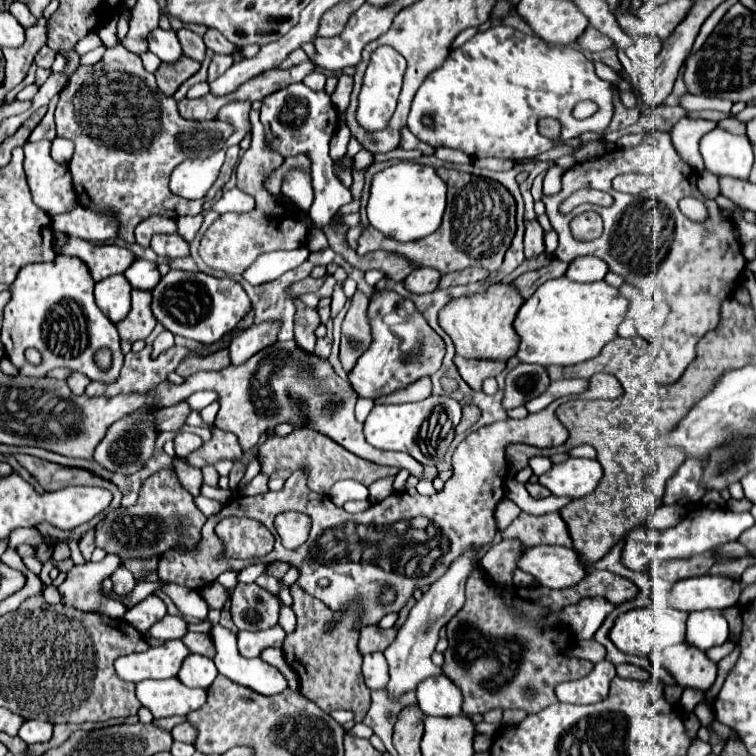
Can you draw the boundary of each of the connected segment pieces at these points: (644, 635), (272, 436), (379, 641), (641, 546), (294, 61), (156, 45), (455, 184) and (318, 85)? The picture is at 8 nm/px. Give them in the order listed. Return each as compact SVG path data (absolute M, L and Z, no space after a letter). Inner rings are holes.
M635 609L627 613L621 613L615 619L615 625L609 631L609 639L613 641L613 645L627 653L627 655L649 655L651 651L661 651L667 643L683 643L685 641L685 613L677 613L673 615L673 611L659 611L659 609Z
M305 427L293 429L293 433L285 435L285 437L281 437L273 429L269 429L267 441L259 447L259 455L261 455L265 475L271 475L275 469L293 471L293 469L299 469L299 467L307 467L309 469L309 481L307 481L309 489L315 491L315 493L323 493L323 495L329 495L333 483L337 483L341 479L355 479L355 481L363 483L365 487L369 487L371 483L375 483L381 477L399 473L399 469L383 467L383 465L377 465L377 463L371 463L371 461L365 461L365 459L353 455L351 451L337 445L327 435L323 435L315 429L309 429L309 427L307 429Z
M373 625L373 629L363 629L359 635L359 643L357 649L361 655L367 653L375 653L375 651L385 651L389 647L389 641L393 641L393 637L397 635L397 631L391 629L379 629Z
M701 509L693 515L685 517L679 525L667 531L651 531L647 527L637 527L625 537L625 549L622 552L621 563L634 571L647 571L653 561L673 559L673 557L691 557L699 553L707 553L721 543L737 541L739 535L753 525L751 513L733 513L727 509Z
M295 49L293 53L289 53L289 57L287 57L279 67L281 67L281 69L287 69L287 67L299 65L299 63L303 63L303 61L307 61L307 55L303 53L303 49Z
M155 29L149 35L149 51L155 53L163 63L175 63L183 55L177 33L173 29L171 31Z
M437 169L437 175L447 185L447 209L441 223L441 233L431 233L421 241L401 243L391 237L385 237L371 225L367 225L359 237L357 255L365 255L377 249L399 253L409 257L421 267L433 267L439 273L461 271L467 267L485 267L487 271L497 271L503 263L503 255L511 245L515 233L515 199L513 195L497 181L469 175L457 169Z
M311 71L311 73L303 79L303 83L305 83L307 87L311 87L313 91L321 91L321 89L325 87L325 75L323 75L321 71Z

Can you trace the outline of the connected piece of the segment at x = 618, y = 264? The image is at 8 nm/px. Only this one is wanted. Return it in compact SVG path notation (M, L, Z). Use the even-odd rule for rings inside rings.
M651 131L635 147L613 149L595 161L577 163L563 175L563 189L557 195L543 195L541 199L547 207L547 217L559 235L559 247L553 253L557 259L571 263L575 257L595 255L603 259L613 273L621 275L625 283L659 291L661 299L669 303L669 319L675 325L675 335L679 335L679 363L675 359L671 363L657 361L659 383L673 383L691 363L695 343L717 327L721 303L731 297L733 285L739 283L747 265L741 243L735 237L733 219L721 215L715 201L703 199L697 189L697 175L699 173L677 155L669 133ZM621 173L649 173L653 177L653 187L641 195L619 193L611 187L611 181ZM581 187L607 191L615 199L615 205L611 207L595 207L603 217L603 235L587 243L575 241L569 229L569 221L581 211L587 211L587 207L577 207L567 215L557 211L561 201ZM687 195L705 201L709 209L709 219L705 223L689 221L679 211L677 203Z

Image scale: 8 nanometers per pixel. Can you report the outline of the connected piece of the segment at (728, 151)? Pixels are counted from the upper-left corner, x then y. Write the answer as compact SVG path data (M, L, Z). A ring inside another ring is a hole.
M715 127L701 139L701 155L705 169L717 177L747 179L753 167L753 151L747 137L733 135Z

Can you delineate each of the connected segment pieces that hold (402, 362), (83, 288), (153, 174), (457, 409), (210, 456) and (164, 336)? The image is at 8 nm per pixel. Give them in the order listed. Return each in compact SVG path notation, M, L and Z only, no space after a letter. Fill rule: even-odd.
M379 291L369 303L369 321L373 331L373 345L365 351L365 355L359 357L357 365L349 373L349 381L359 397L377 399L391 395L415 383L417 379L439 371L445 355L445 343L427 325L421 313L413 309L413 301L397 297L393 291Z
M57 255L51 263L31 263L19 269L15 281L9 285L11 299L3 309L1 329L1 343L9 361L19 369L19 375L45 377L45 373L55 367L67 367L87 375L91 381L117 381L123 367L121 339L115 325L95 305L93 285L95 281L89 277L89 269L85 269L77 257ZM99 347L113 351L113 365L107 373L93 361L93 353ZM27 349L37 349L43 361L31 365L25 359Z
M123 45L107 47L103 59L91 67L77 67L69 77L67 85L59 93L59 103L55 111L57 137L67 137L75 143L75 153L69 163L69 171L73 175L73 187L77 195L77 203L81 207L93 209L97 213L113 213L119 221L119 239L133 245L133 229L151 215L163 215L177 219L181 215L197 215L201 213L201 205L223 187L213 185L213 189L205 195L205 199L189 201L173 195L169 191L169 175L173 167L177 167L185 159L209 157L225 147L225 141L233 133L229 123L219 119L211 121L187 121L177 111L177 101L161 93L155 83L155 75L147 73L141 57L125 51Z
M431 395L423 401L415 401L415 403L403 403L403 405L375 405L371 415L365 421L365 437L367 441L383 451L405 451L409 453L413 459L417 459L421 465L439 465L455 437L455 427L461 419L461 405L451 399L451 397L437 397Z
M213 429L213 439L203 443L201 449L197 449L185 457L185 461L195 467L213 465L219 459L233 459L233 461L239 459L237 437L233 437L231 433L221 433L221 429Z
M161 331L161 333L157 335L157 339L153 341L153 349L155 349L157 353L169 349L171 345L173 345L173 333L169 333L169 331Z

